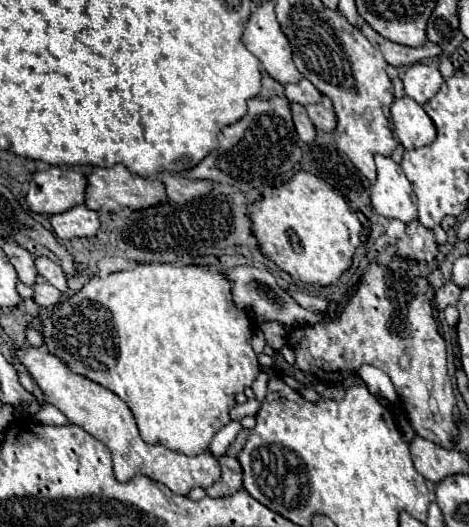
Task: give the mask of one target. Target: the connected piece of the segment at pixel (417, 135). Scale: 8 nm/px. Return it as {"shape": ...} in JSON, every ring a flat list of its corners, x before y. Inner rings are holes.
{"shape":[[409,97,395,99,391,105,391,119,395,135,405,149,425,147,435,141,437,129,425,109]]}

